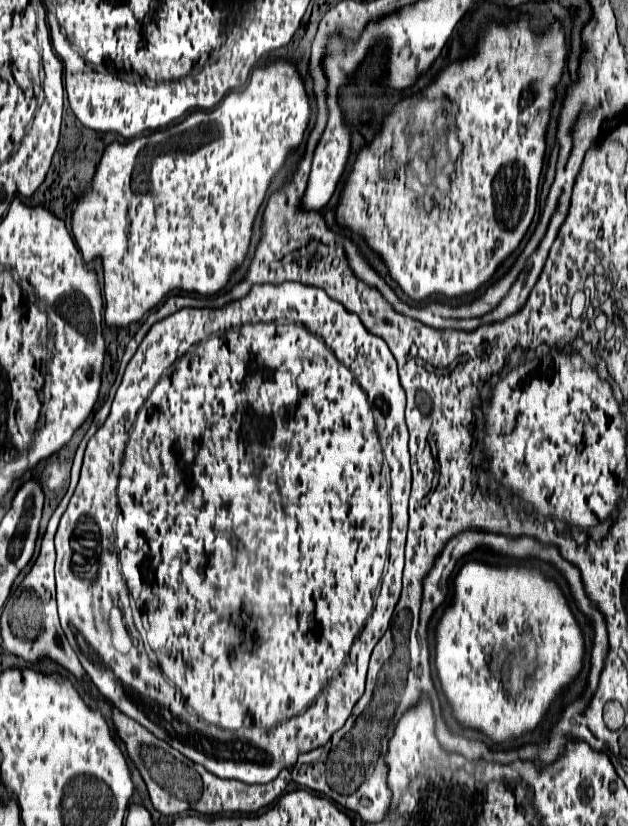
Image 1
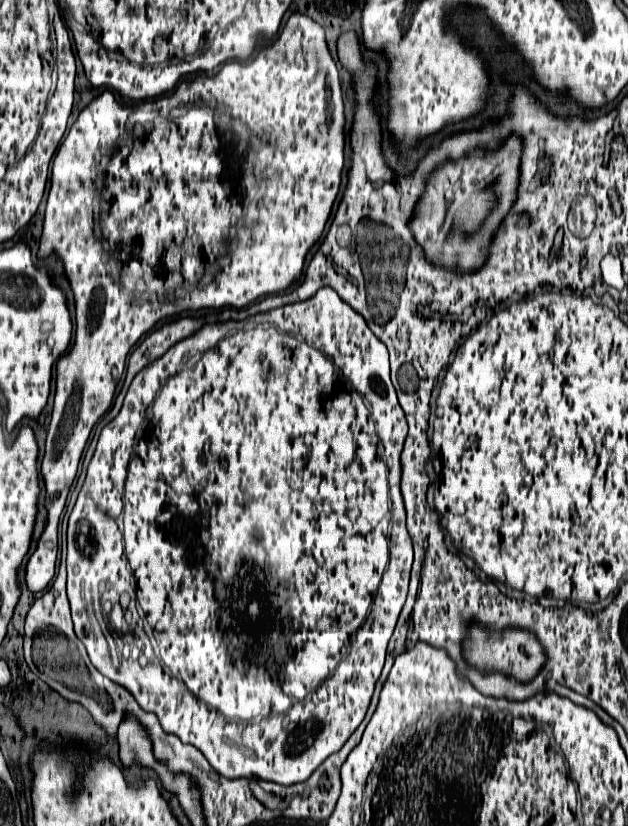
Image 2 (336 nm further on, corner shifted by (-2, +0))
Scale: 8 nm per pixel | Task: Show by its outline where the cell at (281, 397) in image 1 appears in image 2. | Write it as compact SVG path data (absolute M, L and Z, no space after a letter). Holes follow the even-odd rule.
M320 288L312 298L304 302L260 312L240 322L228 320L204 324L182 342L176 342L164 356L148 364L132 380L120 414L102 430L98 438L96 452L88 464L84 486L68 520L68 600L74 632L86 646L92 664L106 678L124 686L136 698L142 710L156 714L164 732L176 734L184 744L196 746L220 776L254 776L282 786L292 786L308 780L310 774L330 754L338 752L344 746L350 734L364 720L374 684L380 678L384 666L386 646L406 602L414 558L400 490L400 452L407 434L408 424L404 410L398 404L396 390L390 380L386 346L372 334L364 318L332 288ZM122 512L124 530L120 530L116 524L116 518ZM137 607L142 608L146 614L145 624L138 615Z

